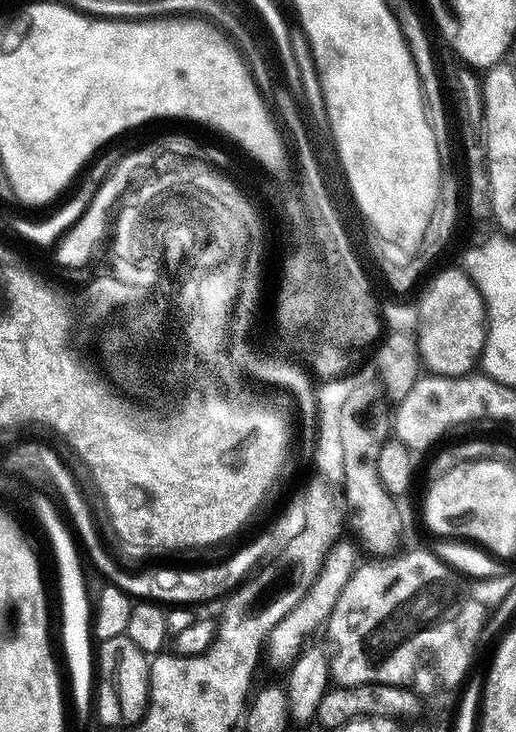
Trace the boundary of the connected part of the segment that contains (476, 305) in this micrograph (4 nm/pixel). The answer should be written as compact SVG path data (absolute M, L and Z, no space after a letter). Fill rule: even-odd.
M463 267L444 268L424 288L418 301L418 343L423 367L438 376L466 376L477 367L484 354L484 343L488 337L488 309L478 286Z

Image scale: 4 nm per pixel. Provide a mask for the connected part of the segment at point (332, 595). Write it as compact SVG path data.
M337 539L332 545L310 586L310 590L306 590L306 594L298 602L298 606L294 606L294 610L290 610L290 614L286 614L286 618L282 618L282 622L278 622L278 626L268 636L266 650L268 654L272 654L274 663L284 664L283 666L291 665L305 647L304 636L310 635L315 628L320 627L321 629L327 625L330 614L338 602L338 594L342 594L346 582L350 582L350 574L354 574L358 563L357 545L355 543L352 545L350 541L344 539Z

